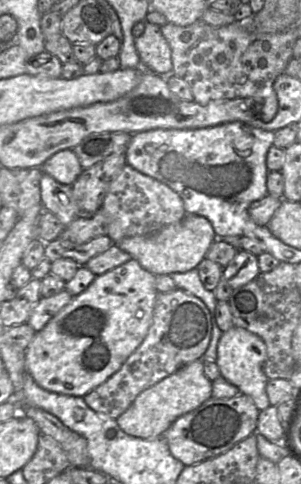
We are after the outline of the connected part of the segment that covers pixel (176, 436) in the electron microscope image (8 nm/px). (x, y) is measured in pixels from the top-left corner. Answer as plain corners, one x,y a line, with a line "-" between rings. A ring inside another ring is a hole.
239,394
232,398
210,398
195,410
176,419
163,435
170,453
185,466
227,452
235,444
257,432
260,411
251,397

